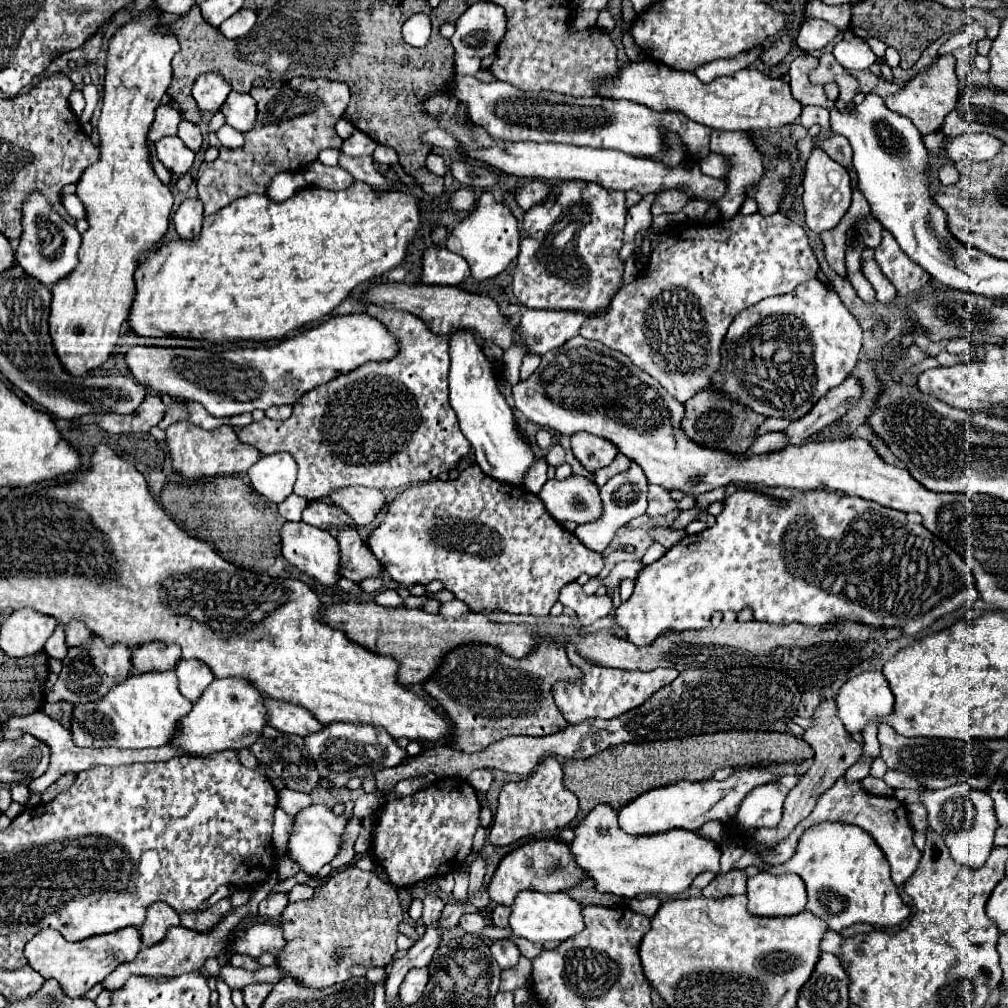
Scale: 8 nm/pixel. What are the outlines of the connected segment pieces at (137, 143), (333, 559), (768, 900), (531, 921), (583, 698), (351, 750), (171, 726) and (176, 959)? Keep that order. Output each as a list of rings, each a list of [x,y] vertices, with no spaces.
[[[151,5],[139,15],[139,19],[133,19],[131,23],[121,27],[109,43],[103,109],[97,125],[101,137],[101,159],[91,165],[77,183],[77,195],[87,207],[89,229],[81,235],[77,267],[51,287],[53,299],[49,315],[49,335],[61,367],[73,377],[85,377],[91,369],[101,367],[109,359],[113,347],[117,345],[119,329],[127,319],[129,303],[135,297],[133,273],[137,269],[139,255],[147,253],[157,241],[161,241],[169,227],[173,195],[169,187],[163,185],[155,175],[149,163],[149,145],[145,141],[149,123],[155,115],[155,107],[159,105],[165,89],[171,83],[171,59],[179,51],[175,35],[163,35],[157,31],[157,25],[161,25],[159,15],[161,13]]]
[[[285,521],[281,527],[281,553],[293,567],[297,567],[299,571],[307,573],[309,577],[321,581],[323,585],[335,585],[341,579],[337,539],[333,539],[327,531],[311,527],[303,521],[297,521],[297,523]]]
[[[757,873],[747,881],[749,913],[757,917],[785,917],[797,915],[805,909],[807,893],[801,877],[793,873],[771,875]]]
[[[521,891],[513,903],[513,913],[509,917],[509,927],[515,937],[525,937],[529,941],[565,941],[585,929],[581,905],[573,901],[567,893],[537,893],[537,891]]]
[[[569,641],[565,645],[565,653],[569,657],[569,663],[581,671],[581,679],[577,681],[557,681],[553,685],[553,699],[555,705],[559,707],[561,715],[569,725],[583,723],[587,719],[613,719],[619,717],[639,705],[643,705],[655,691],[661,687],[669,685],[679,671],[675,669],[653,669],[649,673],[643,671],[623,671],[623,669],[613,669],[613,667],[603,667],[597,663],[587,661],[585,657],[581,659],[577,647]]]
[[[331,723],[325,731],[305,737],[305,745],[317,763],[319,775],[333,779],[333,787],[343,789],[353,775],[373,775],[377,767],[395,767],[407,759],[407,751],[397,745],[397,741],[385,733],[385,729],[361,723]]]
[[[175,671],[133,675],[125,683],[113,687],[107,699],[89,703],[85,707],[75,707],[71,735],[79,747],[89,749],[163,747],[175,739],[179,719],[185,717],[191,709],[193,703],[181,695]]]
[[[243,905],[239,909],[233,909],[213,931],[209,931],[209,935],[197,935],[195,931],[189,931],[185,927],[173,927],[173,931],[169,931],[165,943],[159,943],[157,947],[145,947],[137,953],[137,957],[129,963],[123,963],[121,967],[117,967],[117,971],[113,971],[113,975],[105,977],[101,981],[103,989],[107,991],[117,991],[121,989],[127,979],[131,975],[141,975],[141,977],[155,977],[155,979],[161,979],[161,977],[179,977],[183,973],[191,973],[191,971],[197,971],[197,969],[203,969],[205,967],[205,961],[207,959],[213,959],[213,957],[219,957],[227,943],[233,939],[235,931],[239,929],[239,921],[241,917],[249,911],[249,905]]]

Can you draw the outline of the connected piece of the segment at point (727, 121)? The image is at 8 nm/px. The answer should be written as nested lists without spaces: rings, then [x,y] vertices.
[[[641,61],[627,63],[615,79],[599,81],[597,91],[603,97],[629,99],[647,105],[653,111],[683,113],[687,119],[717,131],[749,131],[791,125],[803,109],[803,105],[793,99],[785,79],[771,79],[757,69],[741,69],[735,75],[701,83],[689,71],[677,71],[657,61]]]

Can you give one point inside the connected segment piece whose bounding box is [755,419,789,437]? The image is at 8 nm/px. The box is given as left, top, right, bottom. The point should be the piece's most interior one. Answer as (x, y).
(768, 425)

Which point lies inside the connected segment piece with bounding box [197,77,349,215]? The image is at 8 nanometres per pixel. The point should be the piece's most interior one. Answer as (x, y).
(296, 121)

